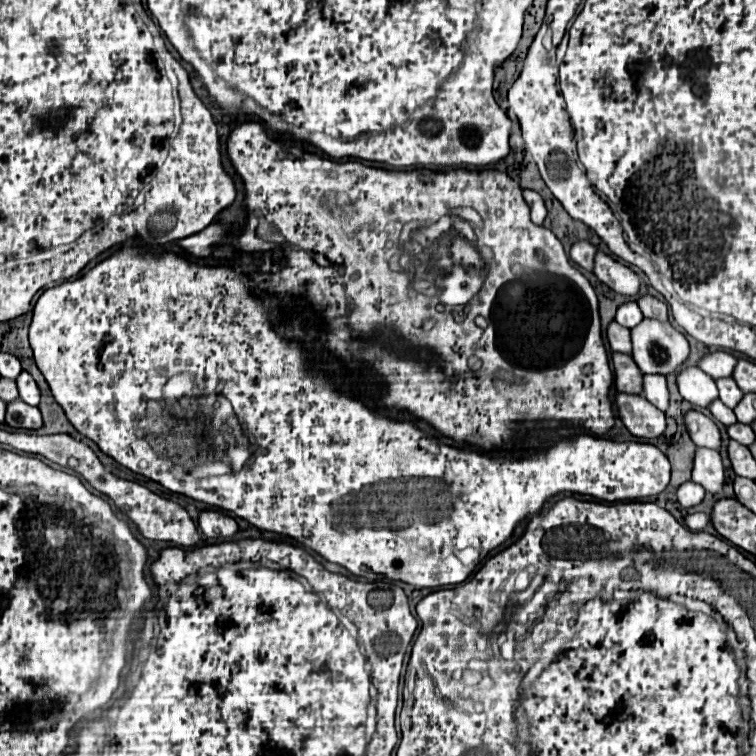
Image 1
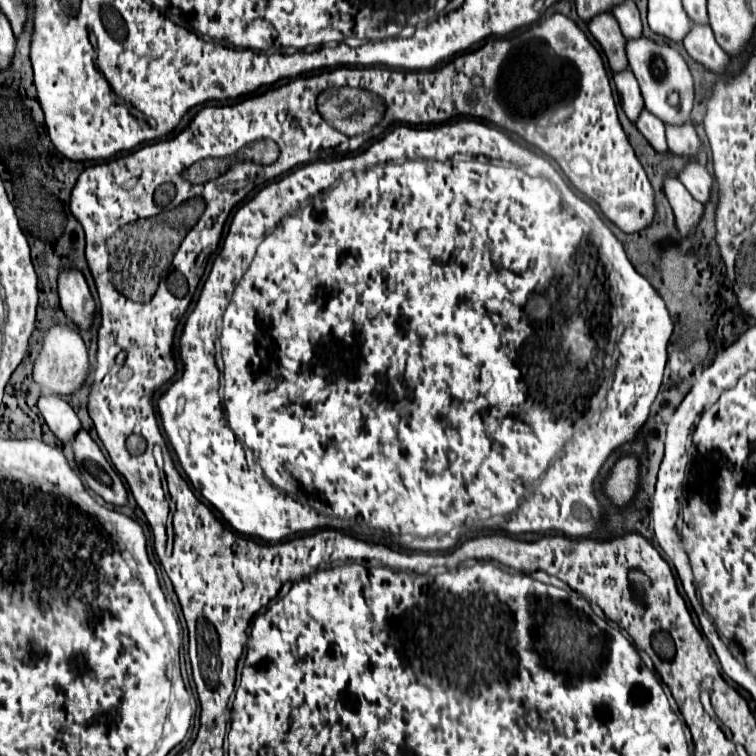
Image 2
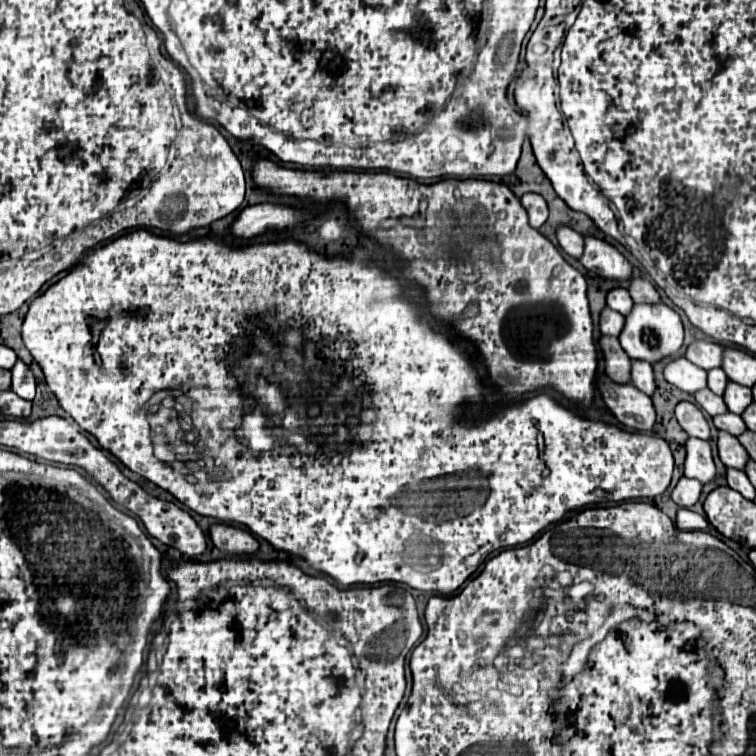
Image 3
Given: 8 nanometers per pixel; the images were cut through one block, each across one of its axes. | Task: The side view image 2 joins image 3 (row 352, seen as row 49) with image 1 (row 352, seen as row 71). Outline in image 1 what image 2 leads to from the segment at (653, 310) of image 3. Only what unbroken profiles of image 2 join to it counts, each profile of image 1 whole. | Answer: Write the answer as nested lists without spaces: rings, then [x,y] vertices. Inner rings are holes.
[[[644,318],[630,332],[632,358],[642,374],[670,374],[688,358],[690,346],[670,322]]]

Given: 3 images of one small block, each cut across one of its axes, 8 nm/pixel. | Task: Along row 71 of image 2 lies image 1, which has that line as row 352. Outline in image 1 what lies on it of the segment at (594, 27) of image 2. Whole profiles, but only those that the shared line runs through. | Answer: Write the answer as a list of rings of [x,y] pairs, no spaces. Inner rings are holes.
[[[614,352],[614,376],[616,376],[616,390],[626,394],[642,394],[642,372],[634,364],[632,356]]]

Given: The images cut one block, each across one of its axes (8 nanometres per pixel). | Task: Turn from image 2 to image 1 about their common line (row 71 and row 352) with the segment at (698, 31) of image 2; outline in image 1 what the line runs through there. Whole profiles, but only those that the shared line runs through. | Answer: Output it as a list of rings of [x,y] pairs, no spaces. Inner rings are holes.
[[[710,352],[700,358],[698,368],[702,368],[712,378],[728,378],[728,376],[732,376],[734,364],[736,364],[736,358],[732,354]]]

